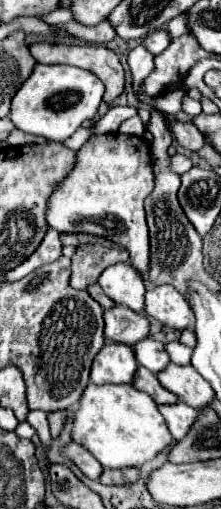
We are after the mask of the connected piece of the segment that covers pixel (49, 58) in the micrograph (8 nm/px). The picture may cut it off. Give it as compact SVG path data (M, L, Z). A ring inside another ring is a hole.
M33 44L31 54L41 64L71 64L93 72L105 86L103 102L111 104L125 88L125 70L119 56L97 44Z

